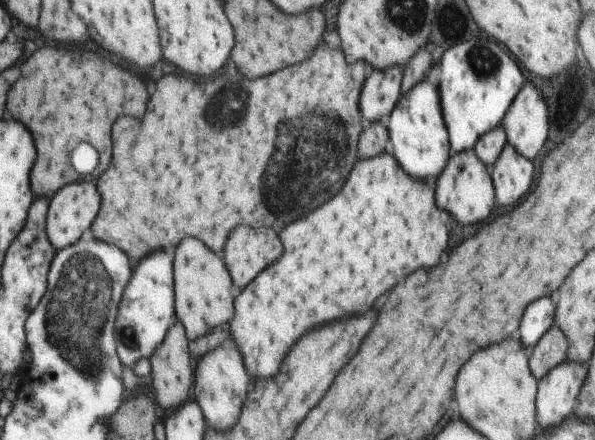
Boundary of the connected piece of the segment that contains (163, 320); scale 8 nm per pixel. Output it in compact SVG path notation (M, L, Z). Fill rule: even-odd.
M172 250L148 254L144 262L138 262L128 284L122 292L122 300L117 307L113 338L116 342L116 356L124 367L133 368L140 358L150 358L154 350L166 337L166 332L175 323L172 310Z

